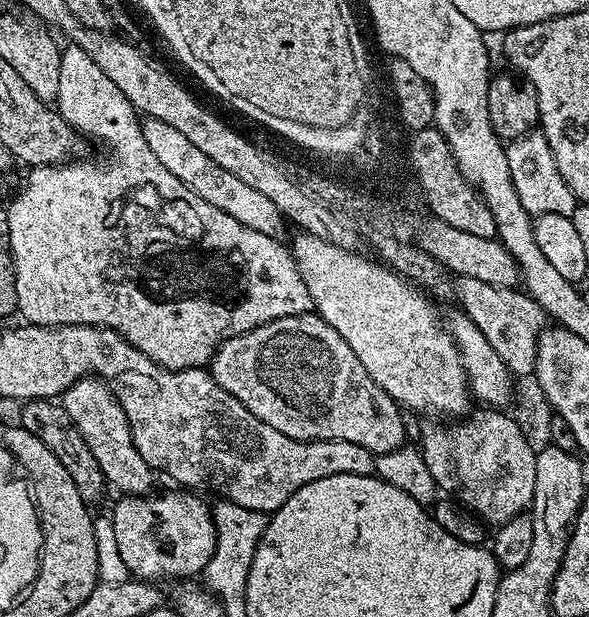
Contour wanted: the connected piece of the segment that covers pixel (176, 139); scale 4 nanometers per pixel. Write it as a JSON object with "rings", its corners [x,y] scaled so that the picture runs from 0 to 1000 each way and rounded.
{"rings":[[[246,191],[238,196],[236,206],[256,250],[263,250],[272,266],[290,276],[290,282],[297,282],[297,288],[304,288],[304,295],[311,295],[311,301],[324,308],[324,314],[338,314],[345,327],[358,327],[358,334],[372,334],[379,347],[392,347],[399,360],[413,360],[413,366],[426,366],[426,373],[440,373],[440,379],[470,382],[475,378],[480,352],[467,327],[440,314],[440,308],[419,301],[419,295],[399,288],[399,282],[379,276],[379,269],[358,263],[358,256],[351,256],[351,250],[345,250],[345,243],[334,241],[326,230],[317,230],[317,222],[306,211],[297,211],[297,204]]]}

